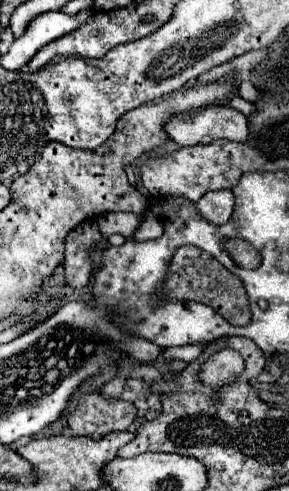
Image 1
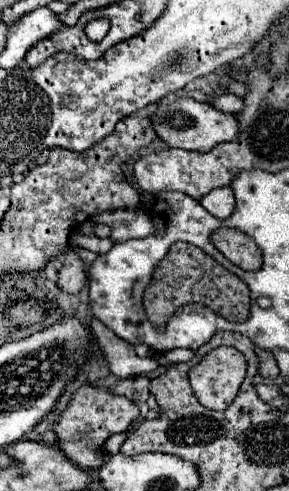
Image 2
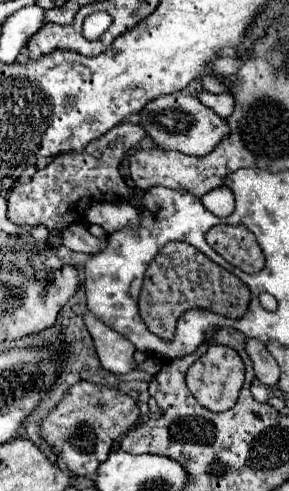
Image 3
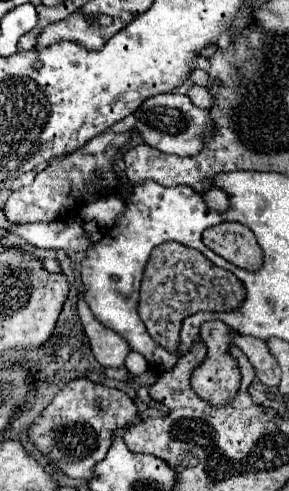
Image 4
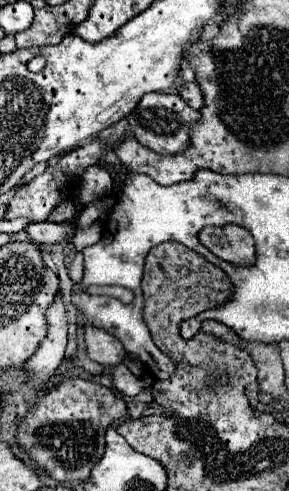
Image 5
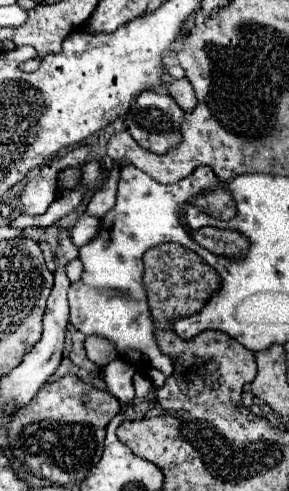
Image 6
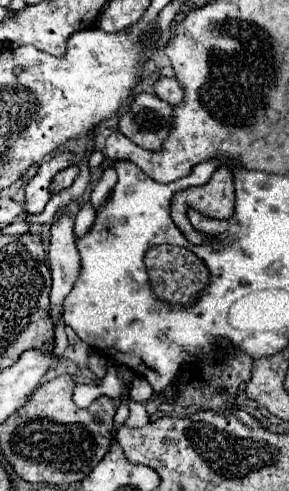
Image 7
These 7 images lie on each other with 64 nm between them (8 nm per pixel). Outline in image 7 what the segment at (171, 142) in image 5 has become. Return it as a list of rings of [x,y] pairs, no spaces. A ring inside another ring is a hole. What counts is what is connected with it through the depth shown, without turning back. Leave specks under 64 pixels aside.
[[[138,94],[130,102],[128,112],[120,116],[118,130],[134,144],[146,150],[162,148],[172,128],[172,106],[154,94]]]

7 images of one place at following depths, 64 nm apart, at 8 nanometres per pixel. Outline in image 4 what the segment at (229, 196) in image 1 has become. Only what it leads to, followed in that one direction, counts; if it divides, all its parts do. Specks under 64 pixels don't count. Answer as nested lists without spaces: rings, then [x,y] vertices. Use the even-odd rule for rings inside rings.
[[[216,188],[208,190],[206,196],[204,196],[204,200],[206,200],[208,206],[210,206],[212,210],[216,210],[216,212],[224,212],[224,210],[228,208],[228,196],[226,196],[222,190],[216,190]]]

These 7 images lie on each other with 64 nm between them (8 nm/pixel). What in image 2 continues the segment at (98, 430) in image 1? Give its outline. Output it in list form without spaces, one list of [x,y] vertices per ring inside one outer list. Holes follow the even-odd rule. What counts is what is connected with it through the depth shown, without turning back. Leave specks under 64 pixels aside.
[[[82,386],[74,392],[74,398],[66,406],[66,410],[60,414],[58,422],[54,424],[56,432],[56,442],[64,456],[72,460],[78,468],[82,470],[98,470],[104,462],[104,442],[118,432],[128,432],[130,424],[140,416],[138,406],[118,394],[112,394],[106,388],[96,388],[96,386]]]

